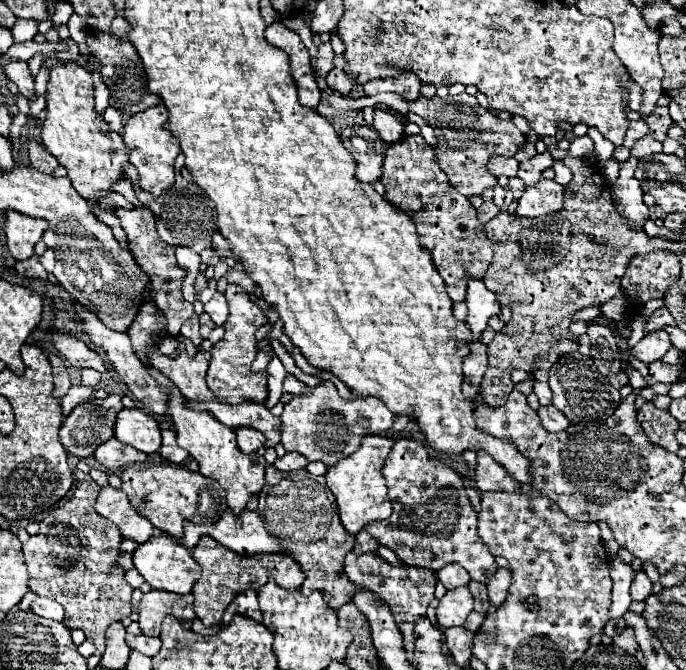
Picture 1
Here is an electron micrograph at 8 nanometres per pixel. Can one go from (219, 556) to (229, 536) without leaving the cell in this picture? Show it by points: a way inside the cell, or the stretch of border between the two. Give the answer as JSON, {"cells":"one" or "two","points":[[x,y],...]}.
{"cells":"two","points":[[191,550],[197,545],[201,537],[208,535],[216,539],[221,545],[242,556],[287,553]]}

